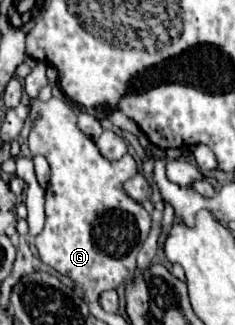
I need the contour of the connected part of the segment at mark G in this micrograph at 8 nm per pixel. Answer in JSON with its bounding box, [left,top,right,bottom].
[24,61,150,303]

